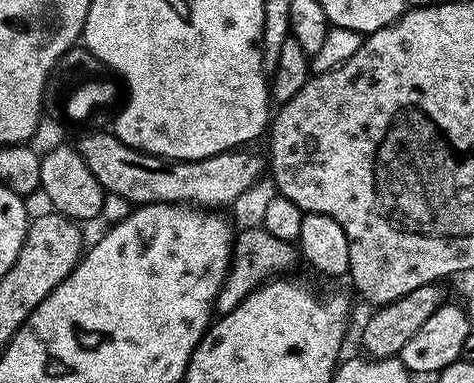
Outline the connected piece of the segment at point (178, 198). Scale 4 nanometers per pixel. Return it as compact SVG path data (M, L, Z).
M106 129L90 131L82 137L76 146L84 157L84 165L92 169L92 177L100 181L103 191L127 199L130 205L185 203L203 209L222 209L218 207L236 202L261 177L262 171L264 175L263 156L261 159L253 155L250 149L225 151L207 159L164 159L124 145L124 141Z

